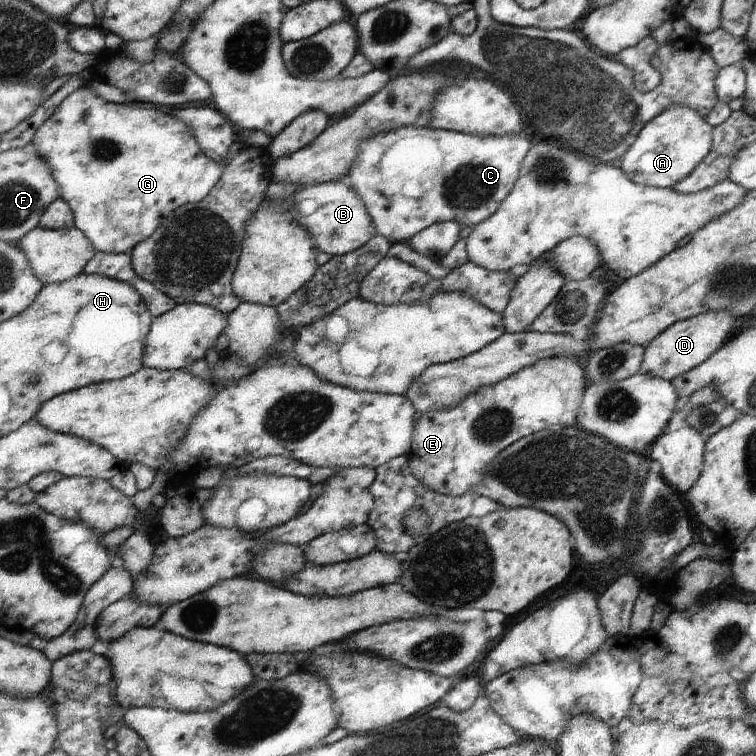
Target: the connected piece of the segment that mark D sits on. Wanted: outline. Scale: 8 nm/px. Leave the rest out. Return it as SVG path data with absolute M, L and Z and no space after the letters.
M728 310L705 312L686 320L675 322L670 328L662 331L655 340L648 343L643 354L640 374L658 377L668 382L690 372L713 355L730 337L732 326L736 322Z

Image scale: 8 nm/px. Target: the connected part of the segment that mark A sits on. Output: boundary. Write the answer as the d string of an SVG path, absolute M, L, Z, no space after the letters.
M670 106L643 125L634 144L626 149L617 165L624 171L626 178L642 186L673 186L686 178L710 152L712 129L705 117L688 106Z

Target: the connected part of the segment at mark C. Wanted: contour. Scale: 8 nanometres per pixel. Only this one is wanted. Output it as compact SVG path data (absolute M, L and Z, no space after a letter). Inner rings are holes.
M402 126L362 142L362 146L358 146L358 160L342 181L364 202L376 233L389 238L392 244L407 243L417 232L434 224L454 221L461 228L471 230L490 218L514 188L530 146L524 133L518 136L474 136L429 126Z

